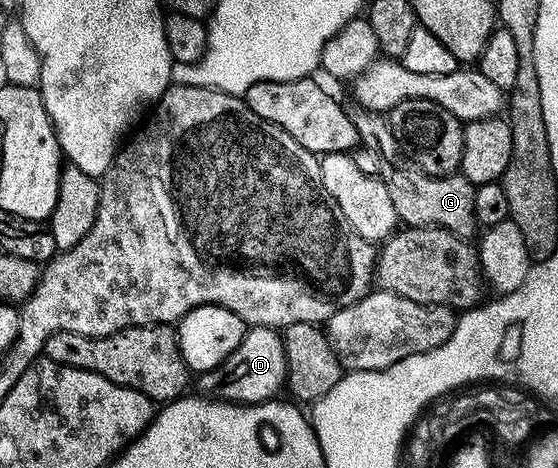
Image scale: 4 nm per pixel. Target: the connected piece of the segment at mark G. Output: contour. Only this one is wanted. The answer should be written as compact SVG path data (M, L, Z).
M389 169L386 174L390 201L394 203L397 219L405 227L437 226L450 231L451 234L457 234L462 239L471 239L471 234L475 235L478 230L474 212L476 187L459 172L448 174L445 178L433 178L430 174L423 174L421 170L407 169Z

